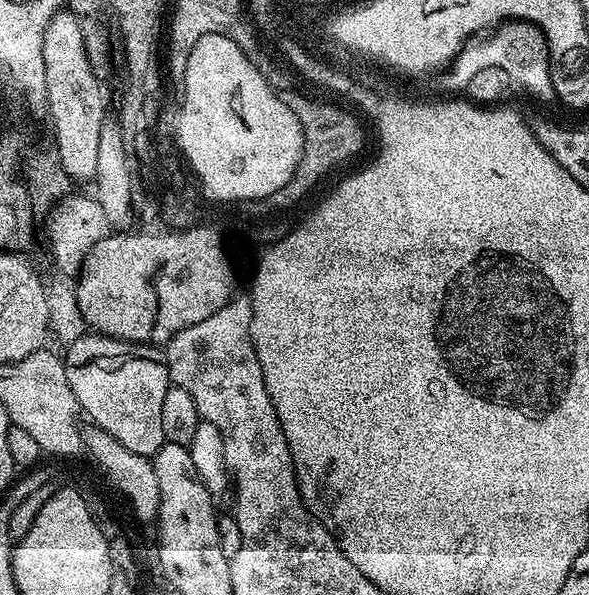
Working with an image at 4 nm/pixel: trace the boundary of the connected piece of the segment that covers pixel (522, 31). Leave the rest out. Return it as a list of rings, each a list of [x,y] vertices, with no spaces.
[[[507,20],[500,23],[491,33],[471,40],[449,66],[434,76],[434,87],[442,95],[454,95],[454,87],[462,87],[476,71],[482,67],[498,65],[504,67],[516,81],[530,89],[530,97],[535,100],[550,101],[557,96],[556,79],[552,77],[550,47],[543,31],[526,20]]]

